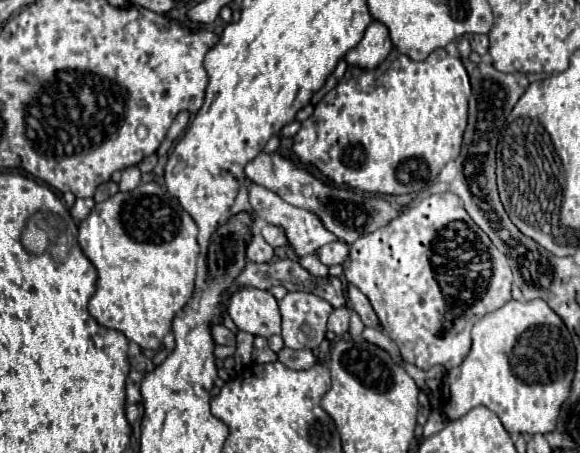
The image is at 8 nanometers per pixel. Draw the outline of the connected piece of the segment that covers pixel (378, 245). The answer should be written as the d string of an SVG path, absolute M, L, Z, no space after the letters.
M455 158L440 170L430 184L422 188L425 195L420 195L409 204L400 216L390 220L380 230L364 234L350 244L350 254L342 264L346 280L366 294L384 332L398 344L404 360L420 370L430 370L436 364L446 370L460 366L472 346L470 330L476 318L480 320L482 316L502 308L512 298L512 270L508 266L508 258L474 224L468 212L464 212L464 206L456 194L430 192L434 184L448 184L456 176L458 164Z

